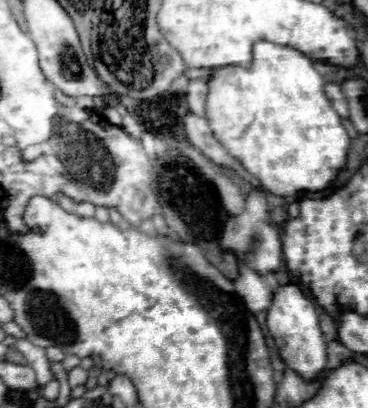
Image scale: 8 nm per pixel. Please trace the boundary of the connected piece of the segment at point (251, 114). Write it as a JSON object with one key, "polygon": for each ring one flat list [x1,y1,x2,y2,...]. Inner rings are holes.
{"polygon":[[260,41,254,45,252,65,214,69,208,81,206,119,214,137,262,183,266,191,280,197,290,197,300,191,322,191,346,165,350,137,326,97,325,79,316,71,314,61,318,60,306,57,298,49]]}

